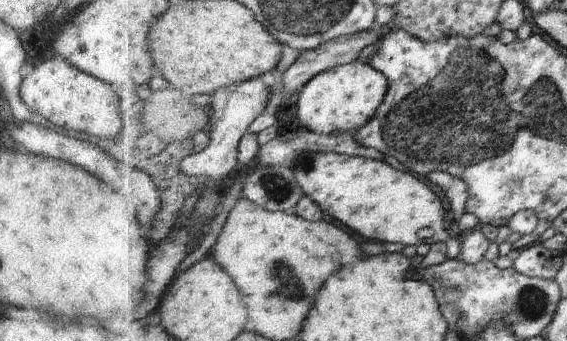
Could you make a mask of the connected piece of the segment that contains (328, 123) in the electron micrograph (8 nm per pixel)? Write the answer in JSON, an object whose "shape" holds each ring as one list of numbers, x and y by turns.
{"shape":[[357,61,316,76,299,91,299,116,305,128,326,135,355,133,375,118,390,92,390,79,373,65]]}

